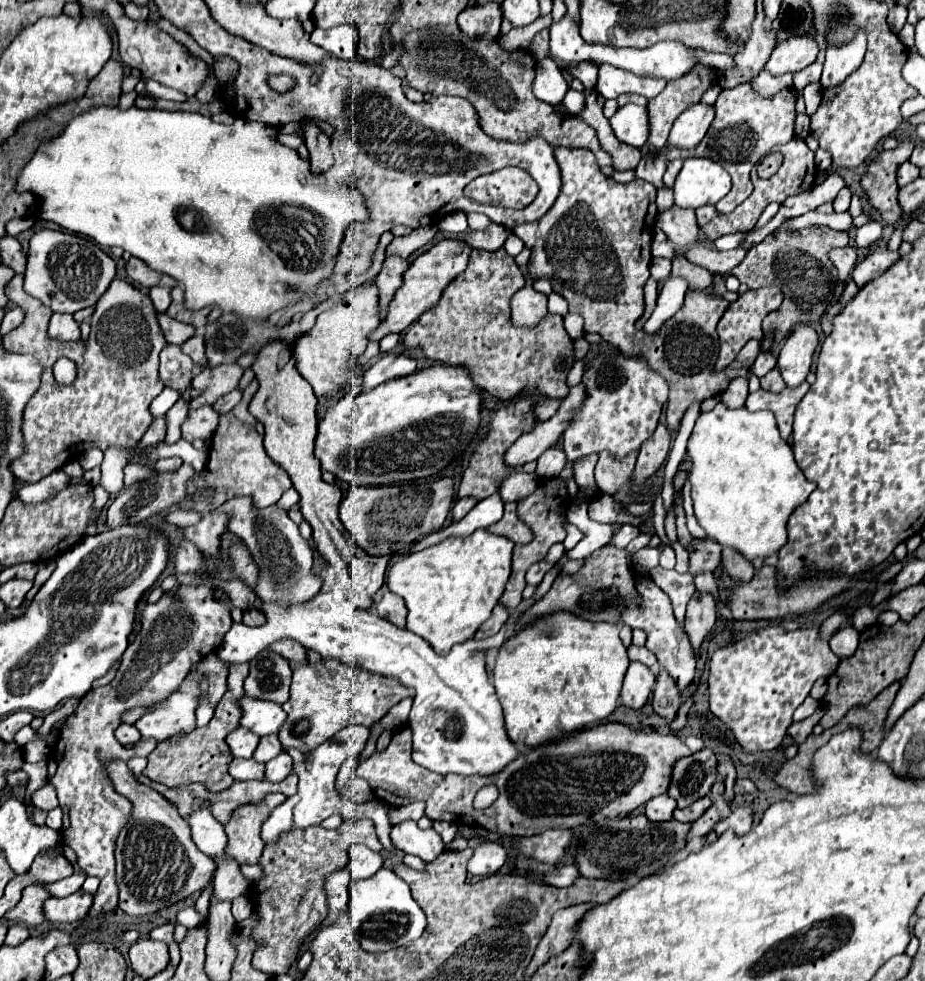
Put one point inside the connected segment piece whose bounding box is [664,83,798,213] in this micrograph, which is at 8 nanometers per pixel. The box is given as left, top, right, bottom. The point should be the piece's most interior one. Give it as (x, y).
(746, 126)

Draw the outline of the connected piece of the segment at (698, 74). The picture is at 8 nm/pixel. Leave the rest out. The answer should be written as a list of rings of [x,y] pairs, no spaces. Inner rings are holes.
[[[700,65],[698,69],[694,69],[694,73],[688,73],[686,77],[680,77],[680,79],[676,79],[676,81],[668,81],[666,89],[664,89],[658,97],[650,99],[650,103],[648,103],[650,137],[648,137],[646,145],[642,147],[642,155],[644,155],[644,157],[654,157],[654,155],[660,153],[660,149],[664,147],[664,143],[666,143],[666,139],[668,139],[668,133],[670,133],[670,129],[672,129],[672,123],[674,123],[676,117],[678,117],[678,113],[682,113],[682,111],[688,109],[690,105],[698,103],[700,97],[702,97],[702,93],[710,87],[710,81],[718,81],[716,69]]]

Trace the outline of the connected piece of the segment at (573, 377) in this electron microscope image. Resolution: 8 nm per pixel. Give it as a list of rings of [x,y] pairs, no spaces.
[[[586,359],[578,361],[570,371],[568,371],[568,377],[566,377],[566,383],[572,387],[572,385],[578,385],[580,379],[582,379],[582,373],[584,373],[584,365],[586,365]]]

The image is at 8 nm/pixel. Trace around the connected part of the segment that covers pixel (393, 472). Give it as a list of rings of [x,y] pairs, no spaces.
[[[432,365],[408,377],[386,381],[386,385],[378,385],[372,391],[350,391],[346,397],[342,397],[318,423],[314,457],[320,461],[322,471],[362,487],[426,479],[442,471],[470,447],[478,433],[478,423],[480,391],[476,385],[472,385],[466,369]]]

